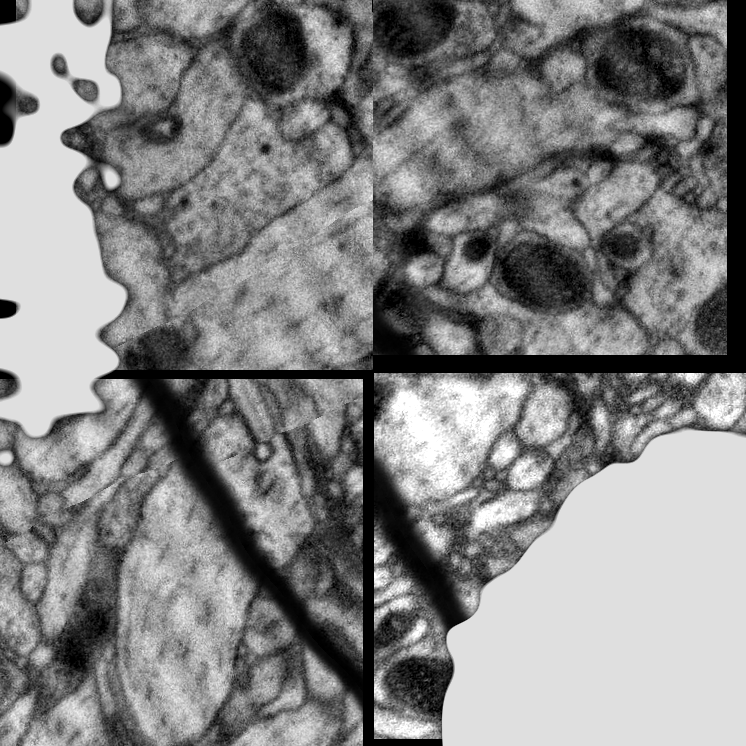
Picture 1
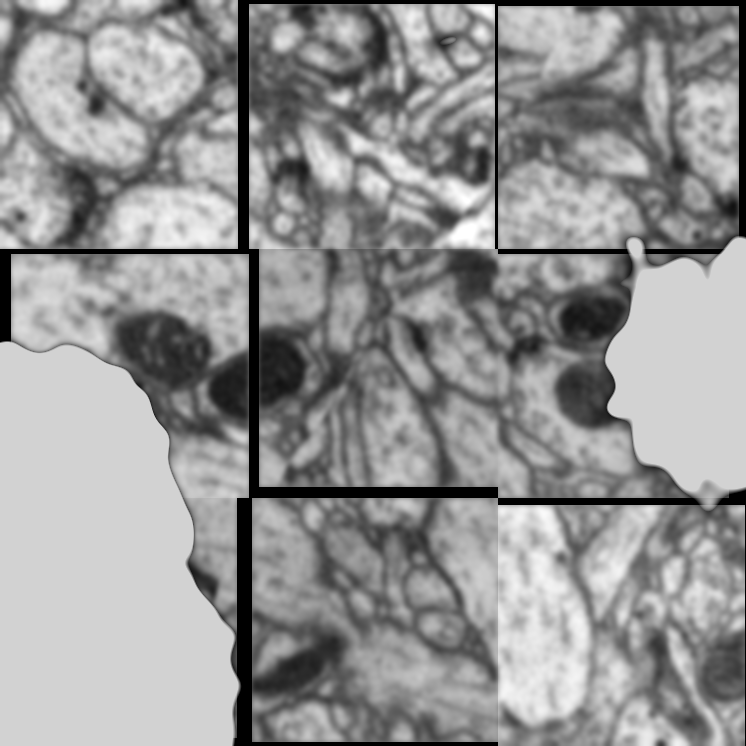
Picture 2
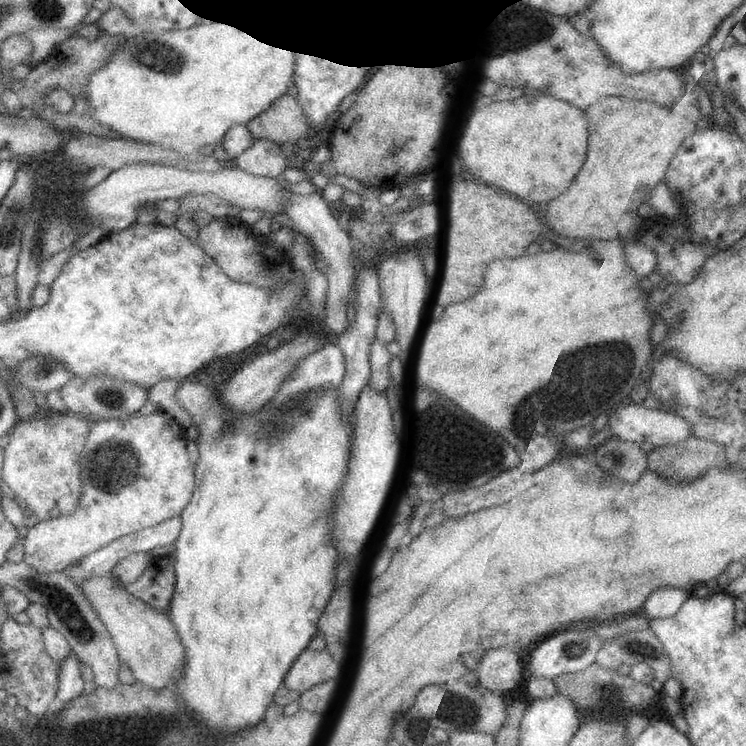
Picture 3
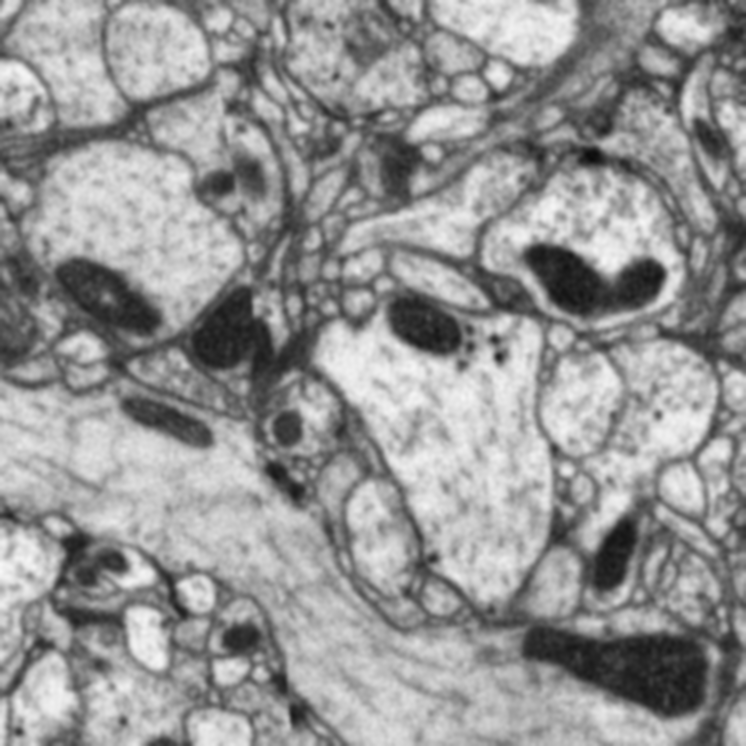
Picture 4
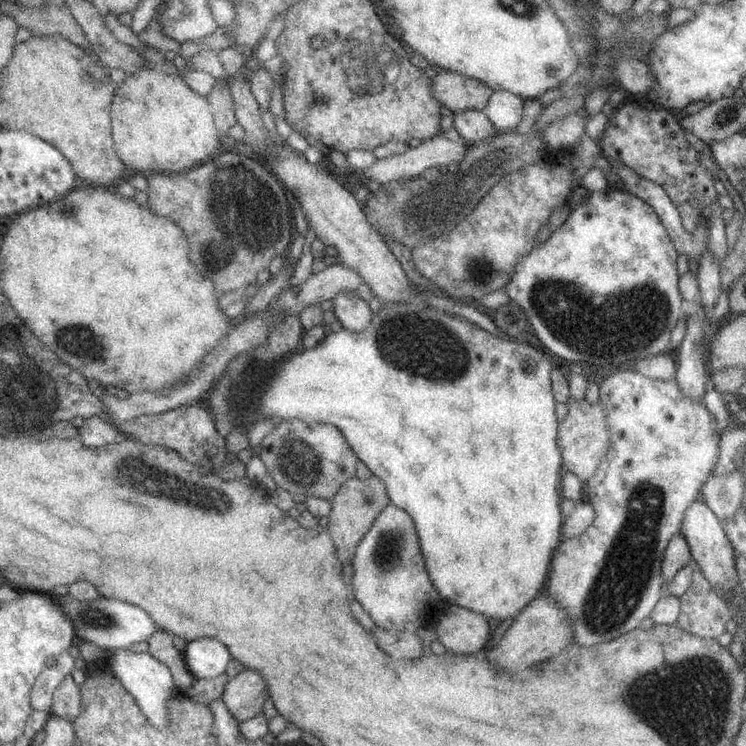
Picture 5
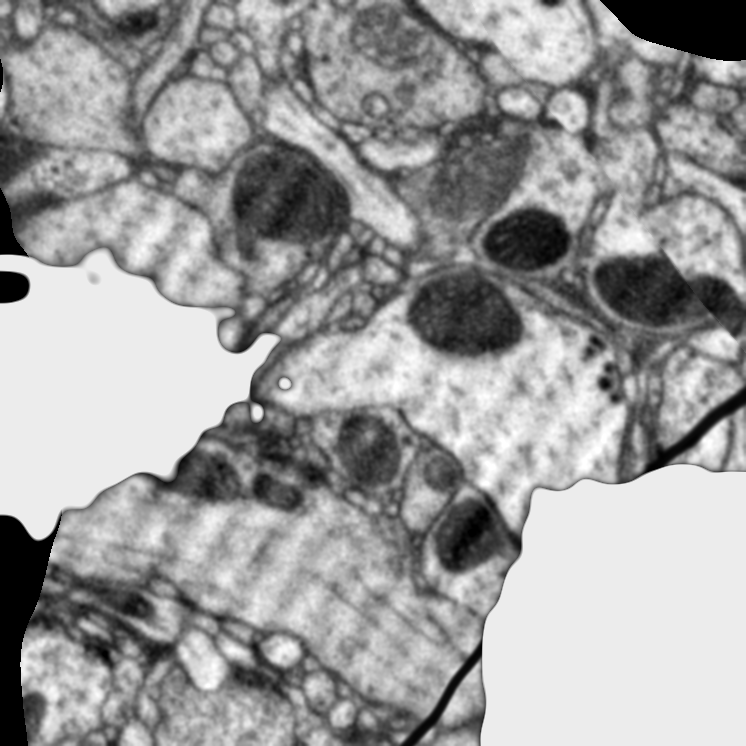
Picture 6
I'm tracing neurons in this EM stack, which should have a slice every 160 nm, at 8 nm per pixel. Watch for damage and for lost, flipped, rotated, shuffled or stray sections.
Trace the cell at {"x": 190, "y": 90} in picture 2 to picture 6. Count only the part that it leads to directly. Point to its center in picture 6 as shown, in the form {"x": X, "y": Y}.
{"x": 195, "y": 122}

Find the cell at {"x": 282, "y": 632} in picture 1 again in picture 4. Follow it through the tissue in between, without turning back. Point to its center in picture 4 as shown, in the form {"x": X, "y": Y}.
{"x": 404, "y": 613}

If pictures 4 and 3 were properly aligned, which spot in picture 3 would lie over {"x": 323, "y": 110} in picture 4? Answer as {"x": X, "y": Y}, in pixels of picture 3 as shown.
{"x": 421, "y": 188}

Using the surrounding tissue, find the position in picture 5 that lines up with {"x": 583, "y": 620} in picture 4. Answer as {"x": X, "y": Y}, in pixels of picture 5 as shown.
{"x": 595, "y": 650}

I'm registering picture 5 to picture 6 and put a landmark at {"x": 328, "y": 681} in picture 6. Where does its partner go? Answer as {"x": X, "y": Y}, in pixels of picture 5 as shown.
{"x": 241, "y": 687}

